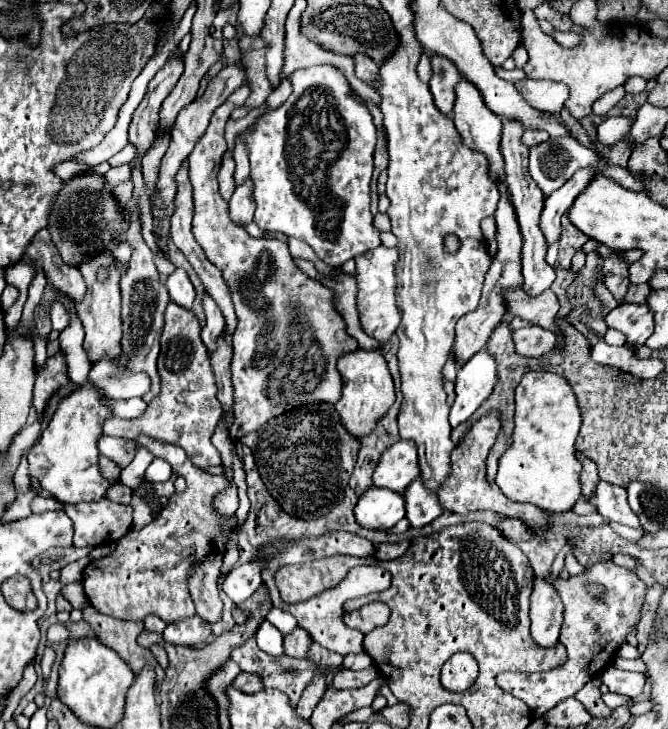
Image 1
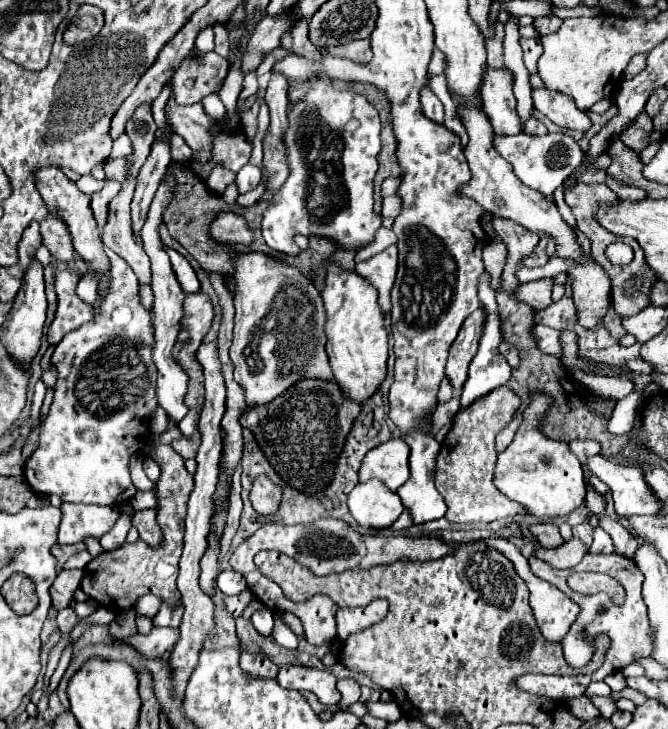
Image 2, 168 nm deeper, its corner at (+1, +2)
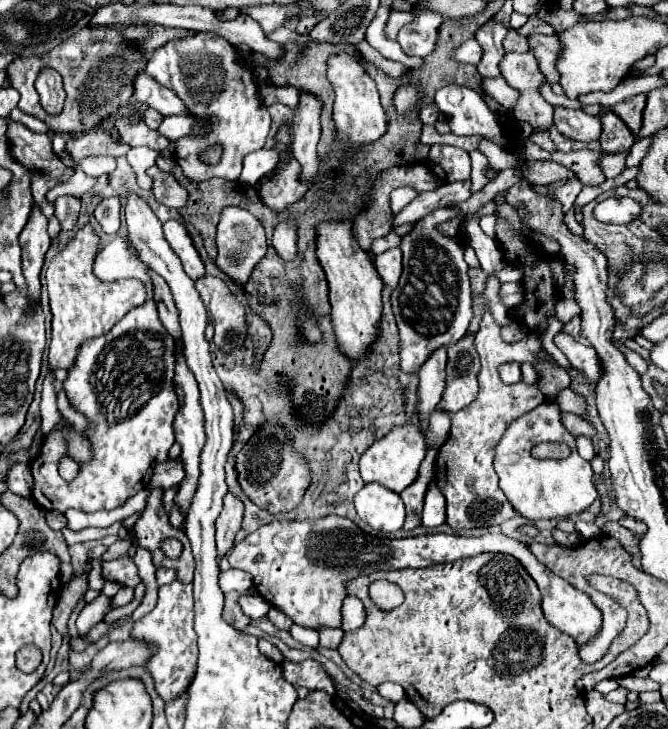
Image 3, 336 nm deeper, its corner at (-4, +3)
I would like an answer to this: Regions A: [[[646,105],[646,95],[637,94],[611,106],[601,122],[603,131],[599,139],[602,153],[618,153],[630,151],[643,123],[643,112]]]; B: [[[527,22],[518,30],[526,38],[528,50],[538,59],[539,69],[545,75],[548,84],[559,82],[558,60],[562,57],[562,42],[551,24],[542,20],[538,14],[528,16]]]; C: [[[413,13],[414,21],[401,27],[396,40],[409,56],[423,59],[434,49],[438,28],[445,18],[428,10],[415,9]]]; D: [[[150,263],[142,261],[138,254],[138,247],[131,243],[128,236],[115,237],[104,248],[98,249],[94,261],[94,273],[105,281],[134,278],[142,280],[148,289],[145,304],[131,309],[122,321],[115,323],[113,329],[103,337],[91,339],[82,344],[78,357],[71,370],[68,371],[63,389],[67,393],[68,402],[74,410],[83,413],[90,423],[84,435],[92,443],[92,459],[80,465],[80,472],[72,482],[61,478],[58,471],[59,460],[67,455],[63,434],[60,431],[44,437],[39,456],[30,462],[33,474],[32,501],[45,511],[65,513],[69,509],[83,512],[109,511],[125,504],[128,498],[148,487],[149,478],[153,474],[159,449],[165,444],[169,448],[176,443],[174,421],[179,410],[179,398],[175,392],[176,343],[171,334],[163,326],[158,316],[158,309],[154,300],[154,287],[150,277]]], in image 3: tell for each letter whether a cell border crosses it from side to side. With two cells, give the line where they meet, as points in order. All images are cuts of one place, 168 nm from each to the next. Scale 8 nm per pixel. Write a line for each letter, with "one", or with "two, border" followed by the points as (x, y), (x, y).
A: two, border (610, 110), (623, 122), (634, 135)
B: two, border (555, 33), (534, 34), (526, 39)
C: one
D: one

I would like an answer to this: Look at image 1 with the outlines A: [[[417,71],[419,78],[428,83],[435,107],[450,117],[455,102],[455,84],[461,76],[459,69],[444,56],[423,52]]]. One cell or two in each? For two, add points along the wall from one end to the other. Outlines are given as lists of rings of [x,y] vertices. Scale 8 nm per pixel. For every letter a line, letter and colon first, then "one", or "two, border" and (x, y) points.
A: two, border (432, 54), (430, 61), (431, 76), (428, 82)

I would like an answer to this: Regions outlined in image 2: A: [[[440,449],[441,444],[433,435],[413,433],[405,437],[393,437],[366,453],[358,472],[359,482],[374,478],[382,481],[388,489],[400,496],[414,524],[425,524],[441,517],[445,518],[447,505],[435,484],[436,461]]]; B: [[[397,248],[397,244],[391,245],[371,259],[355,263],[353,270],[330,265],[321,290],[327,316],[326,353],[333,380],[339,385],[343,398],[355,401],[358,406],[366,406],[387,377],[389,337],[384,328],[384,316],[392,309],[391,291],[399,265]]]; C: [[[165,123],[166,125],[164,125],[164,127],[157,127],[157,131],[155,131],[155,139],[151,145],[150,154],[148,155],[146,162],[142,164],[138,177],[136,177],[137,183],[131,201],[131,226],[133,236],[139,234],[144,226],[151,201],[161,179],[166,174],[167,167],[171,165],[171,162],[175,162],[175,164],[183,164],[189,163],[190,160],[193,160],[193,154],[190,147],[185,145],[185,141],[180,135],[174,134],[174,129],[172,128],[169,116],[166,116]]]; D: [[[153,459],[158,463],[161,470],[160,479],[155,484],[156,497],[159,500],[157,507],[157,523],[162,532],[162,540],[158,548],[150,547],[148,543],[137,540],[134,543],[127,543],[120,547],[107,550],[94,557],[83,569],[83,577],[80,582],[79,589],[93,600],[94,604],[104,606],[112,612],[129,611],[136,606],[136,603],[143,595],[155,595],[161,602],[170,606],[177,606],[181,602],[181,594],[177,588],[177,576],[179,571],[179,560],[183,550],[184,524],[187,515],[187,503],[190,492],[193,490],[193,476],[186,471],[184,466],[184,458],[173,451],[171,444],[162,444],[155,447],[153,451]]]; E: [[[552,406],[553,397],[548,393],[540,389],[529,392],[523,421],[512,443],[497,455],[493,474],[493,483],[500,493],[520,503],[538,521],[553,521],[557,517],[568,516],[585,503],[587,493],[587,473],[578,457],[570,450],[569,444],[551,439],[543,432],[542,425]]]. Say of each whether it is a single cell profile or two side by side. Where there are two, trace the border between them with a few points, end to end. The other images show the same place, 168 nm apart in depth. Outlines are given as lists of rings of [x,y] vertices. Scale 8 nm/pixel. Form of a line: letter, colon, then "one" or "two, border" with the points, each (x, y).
A: two, border (404, 437), (409, 447), (407, 460), (409, 476), (396, 491)
B: two, border (354, 269), (377, 292), (377, 307), (385, 315)
C: two, border (173, 133), (168, 138), (170, 157), (173, 161)
D: one
E: one

